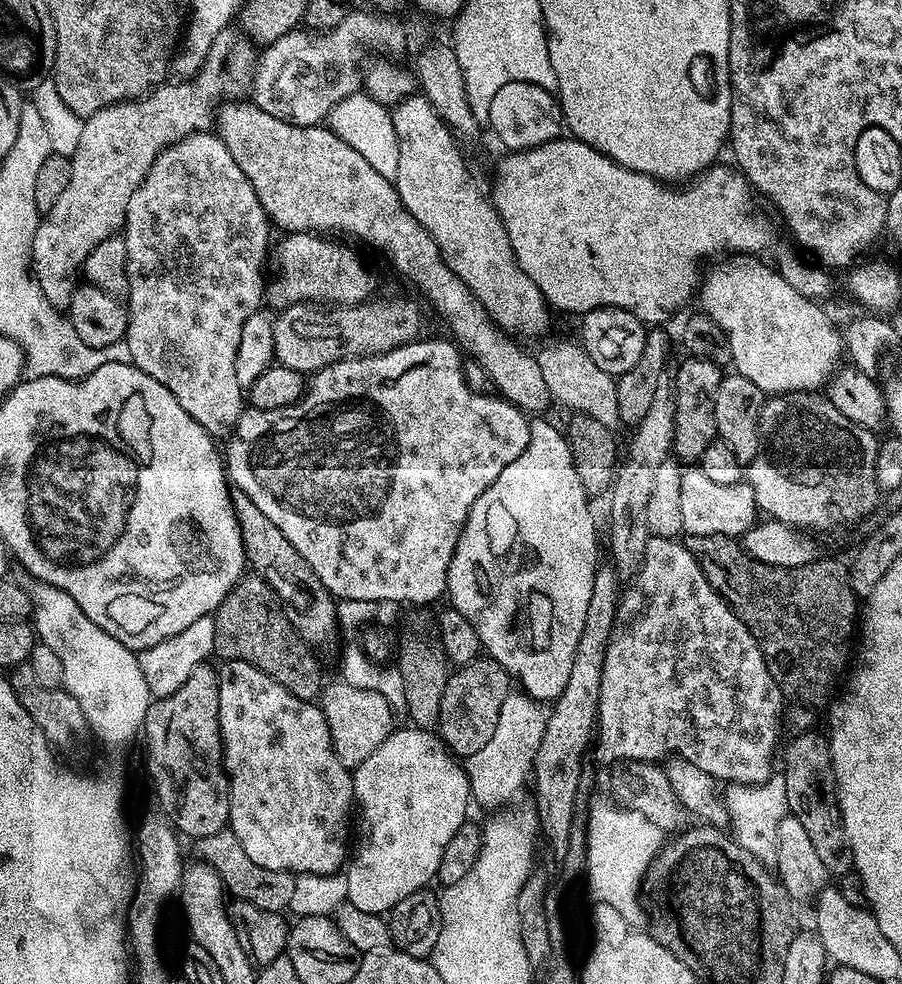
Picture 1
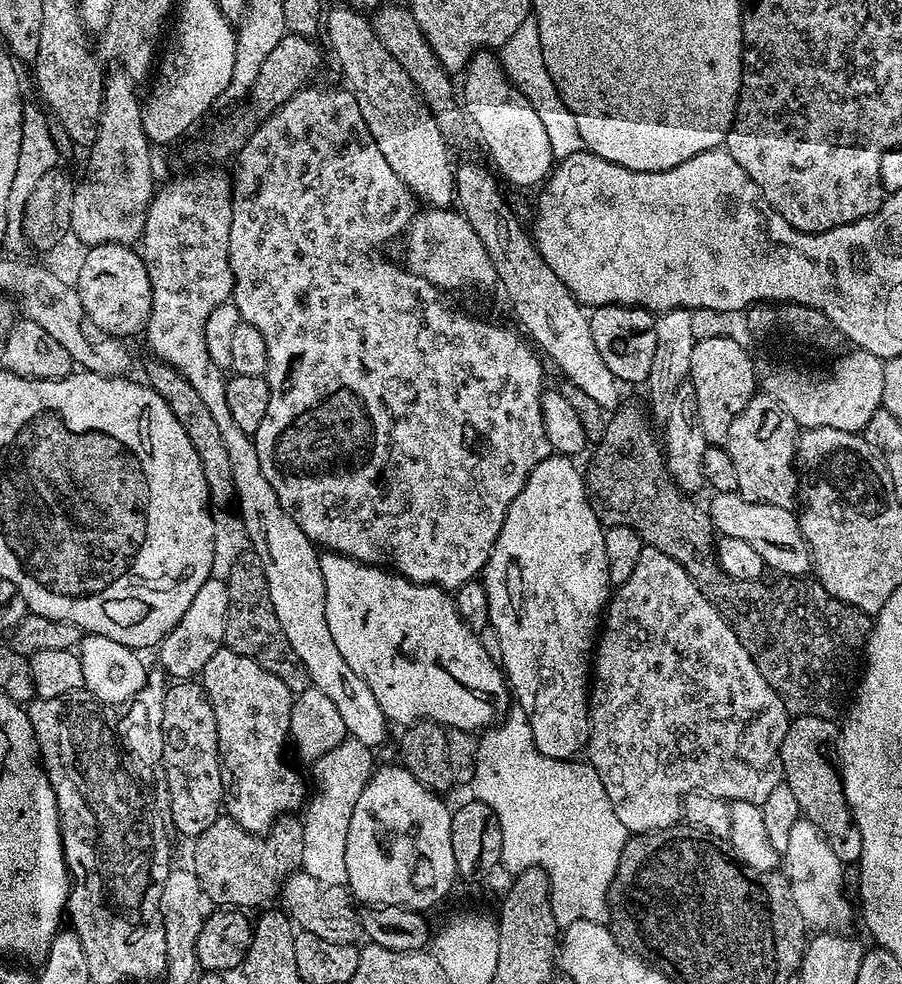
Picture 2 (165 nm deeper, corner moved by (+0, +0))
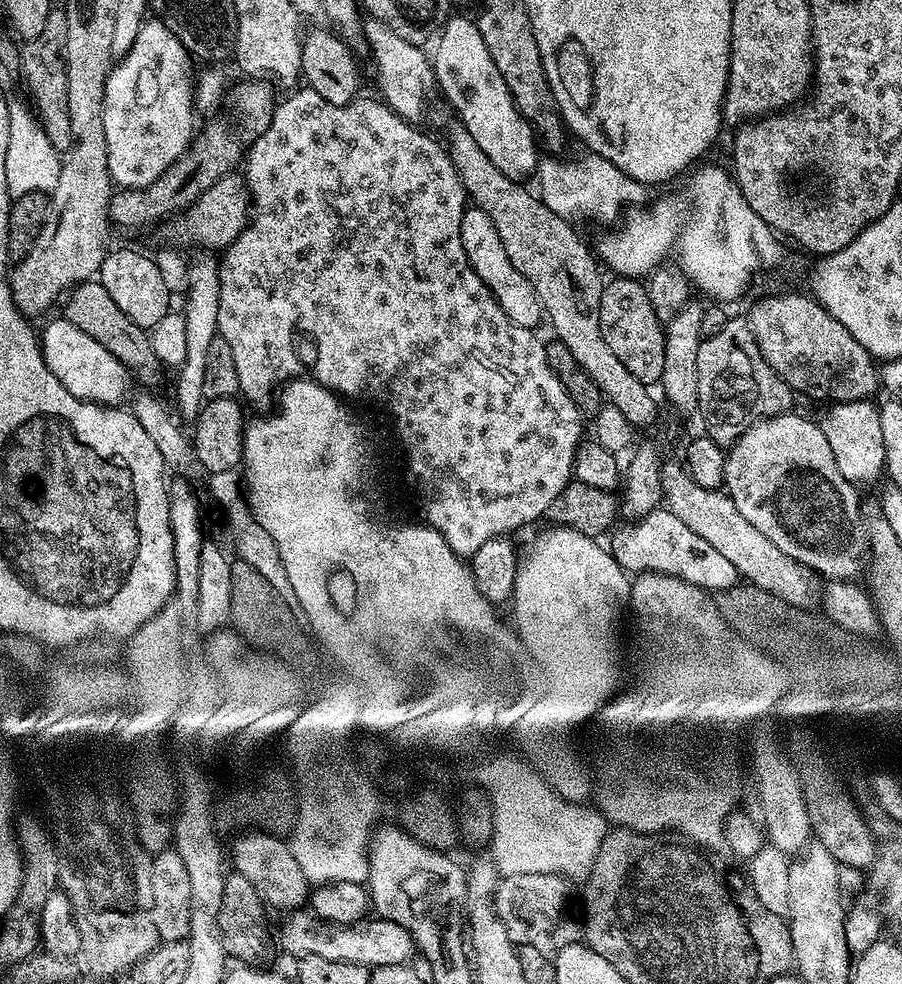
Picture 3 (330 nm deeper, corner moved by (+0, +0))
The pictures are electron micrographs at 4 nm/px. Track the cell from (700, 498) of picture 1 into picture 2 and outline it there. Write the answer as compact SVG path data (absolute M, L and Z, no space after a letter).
M717 492L711 497L713 500L706 504L706 511L712 519L713 529L720 536L738 538L747 542L749 546L758 550L765 565L772 568L784 578L807 577L812 568L812 555L808 549L806 538L800 529L800 521L791 507L783 504L763 504L754 502L740 495L739 492Z

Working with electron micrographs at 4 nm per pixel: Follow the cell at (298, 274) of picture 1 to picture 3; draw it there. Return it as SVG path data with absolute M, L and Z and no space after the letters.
M468 206L462 214L460 233L462 250L466 250L469 266L478 274L478 278L482 278L482 282L486 282L498 306L506 310L513 324L535 329L536 323L542 320L540 299L536 296L534 286L530 286L530 282L526 282L526 278L518 274L518 270L514 270L514 262L510 262L506 254L506 246L502 246L502 238L498 238L498 230L494 230L494 222L490 222L490 218L482 209Z

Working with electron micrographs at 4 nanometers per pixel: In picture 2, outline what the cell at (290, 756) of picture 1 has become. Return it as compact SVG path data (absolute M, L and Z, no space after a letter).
M219 648L214 654L214 658L210 658L210 662L206 662L202 673L202 683L208 697L210 698L210 706L214 706L214 722L218 726L218 750L220 751L220 773L222 774L222 786L224 787L224 799L222 801L223 811L234 822L238 822L238 826L245 828L247 832L253 834L263 834L276 823L277 820L287 817L295 808L303 809L306 804L306 795L304 796L304 780L284 761L284 744L289 743L290 737L288 727L290 726L290 714L292 713L292 702L294 694L286 686L286 682L282 682L282 678L274 678L274 674L270 674L270 670L262 670L262 666L258 666L258 662L254 662L250 658L246 658L242 654L234 654L234 650L229 648Z

